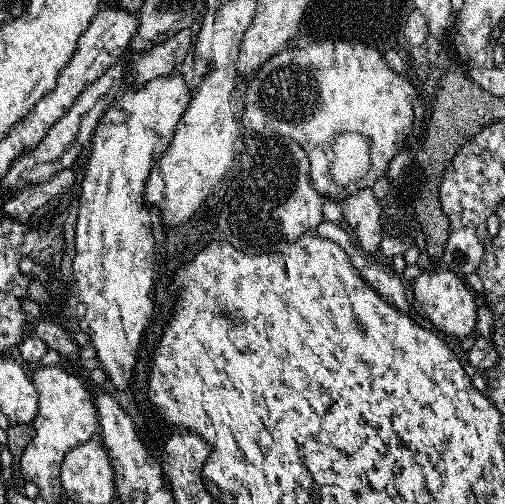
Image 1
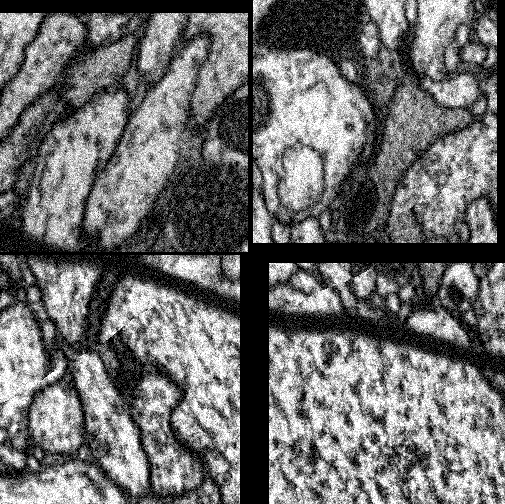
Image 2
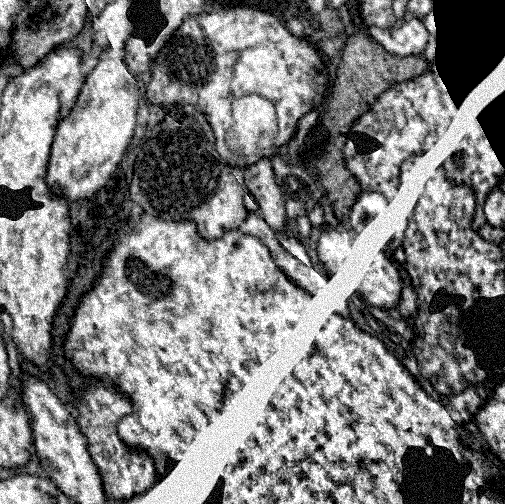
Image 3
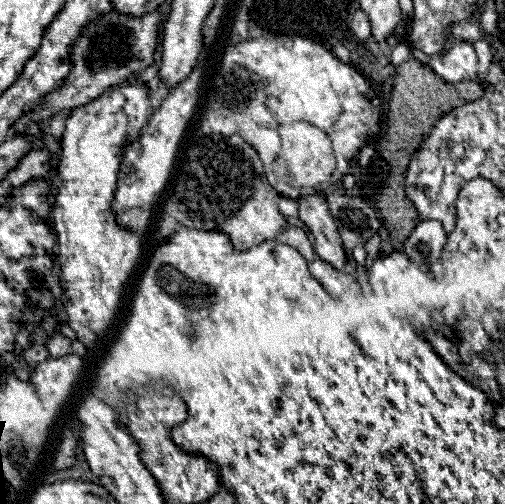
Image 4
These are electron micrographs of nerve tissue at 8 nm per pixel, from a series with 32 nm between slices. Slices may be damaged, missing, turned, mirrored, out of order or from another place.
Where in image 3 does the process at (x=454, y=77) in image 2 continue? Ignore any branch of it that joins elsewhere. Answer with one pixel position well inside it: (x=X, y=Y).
(x=409, y=38)

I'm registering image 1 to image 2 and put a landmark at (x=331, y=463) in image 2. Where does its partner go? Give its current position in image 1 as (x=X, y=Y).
(x=335, y=500)

